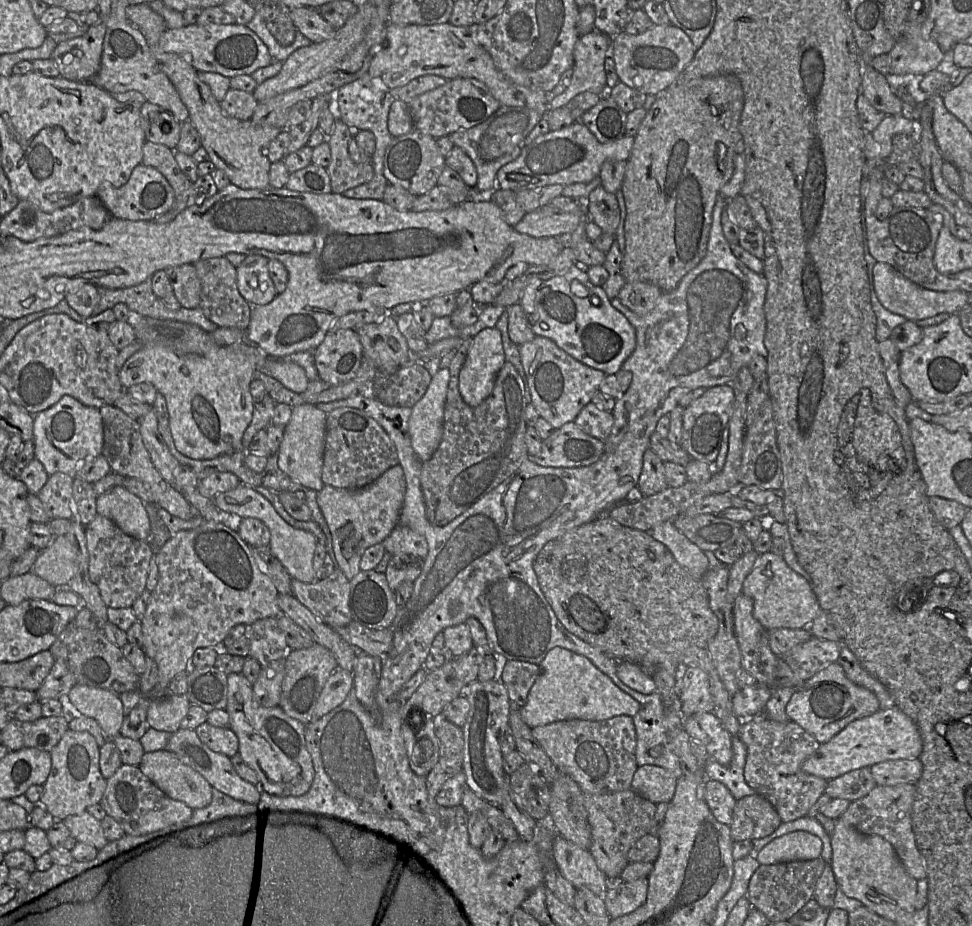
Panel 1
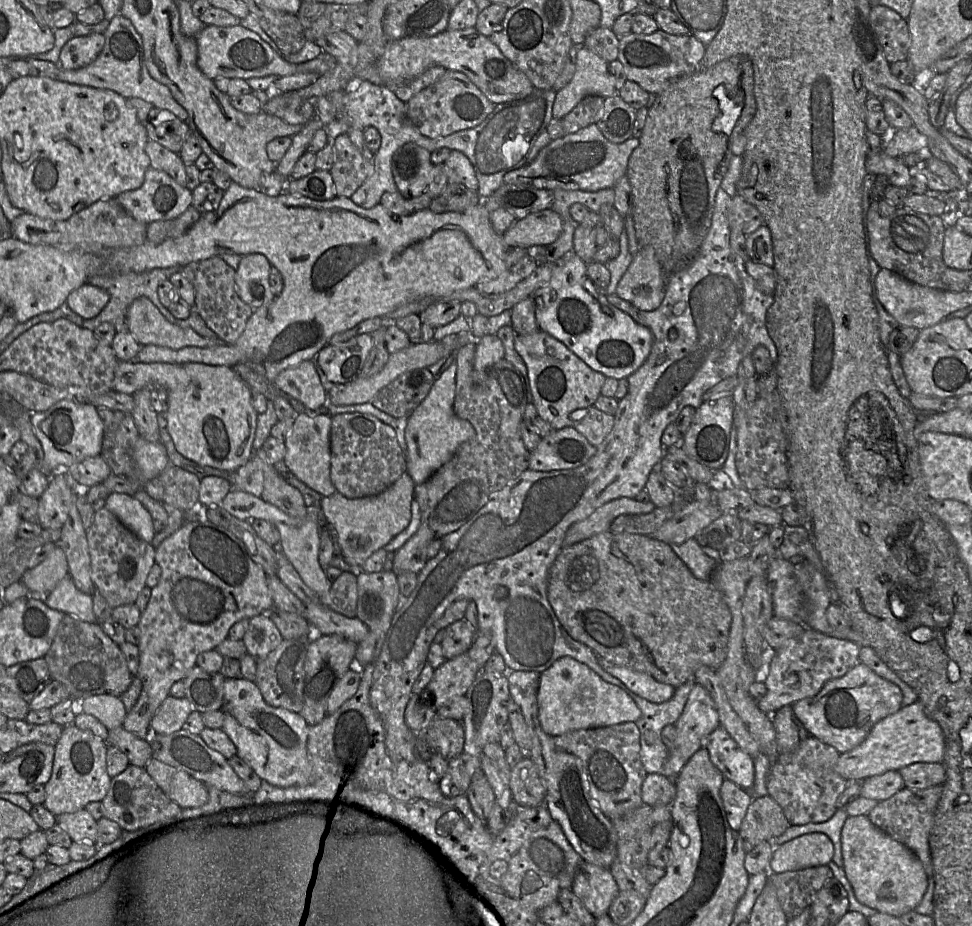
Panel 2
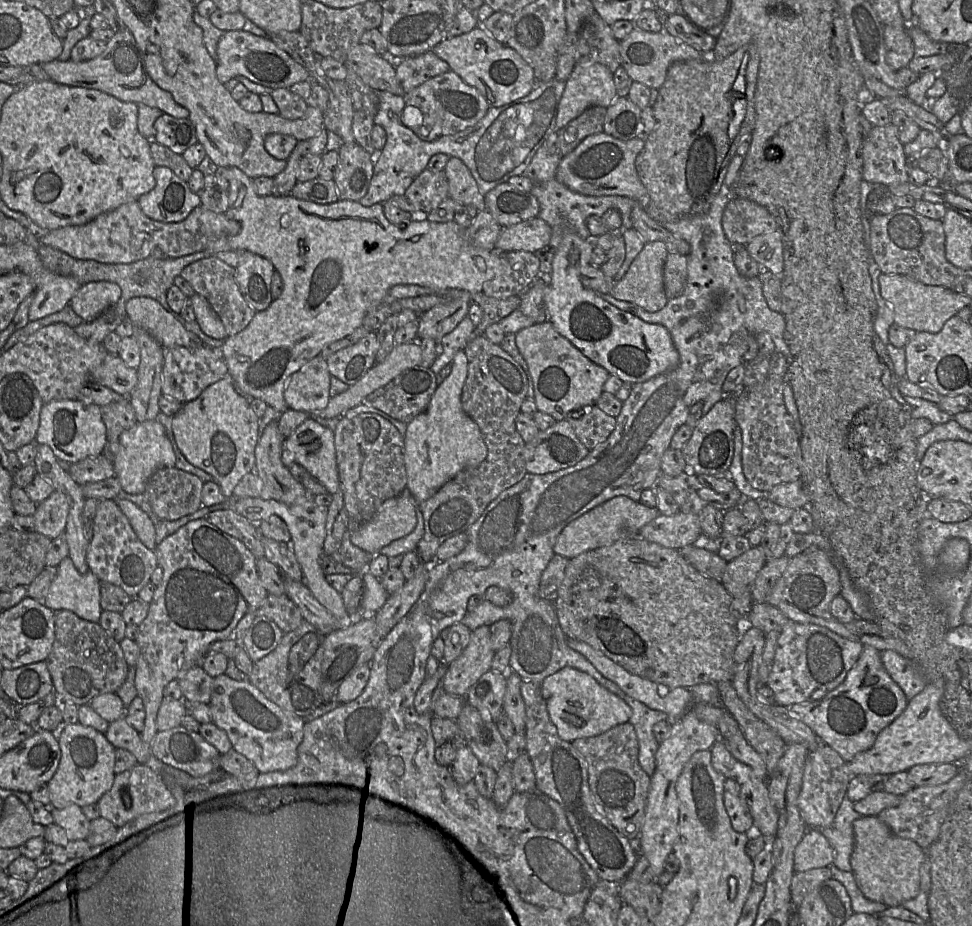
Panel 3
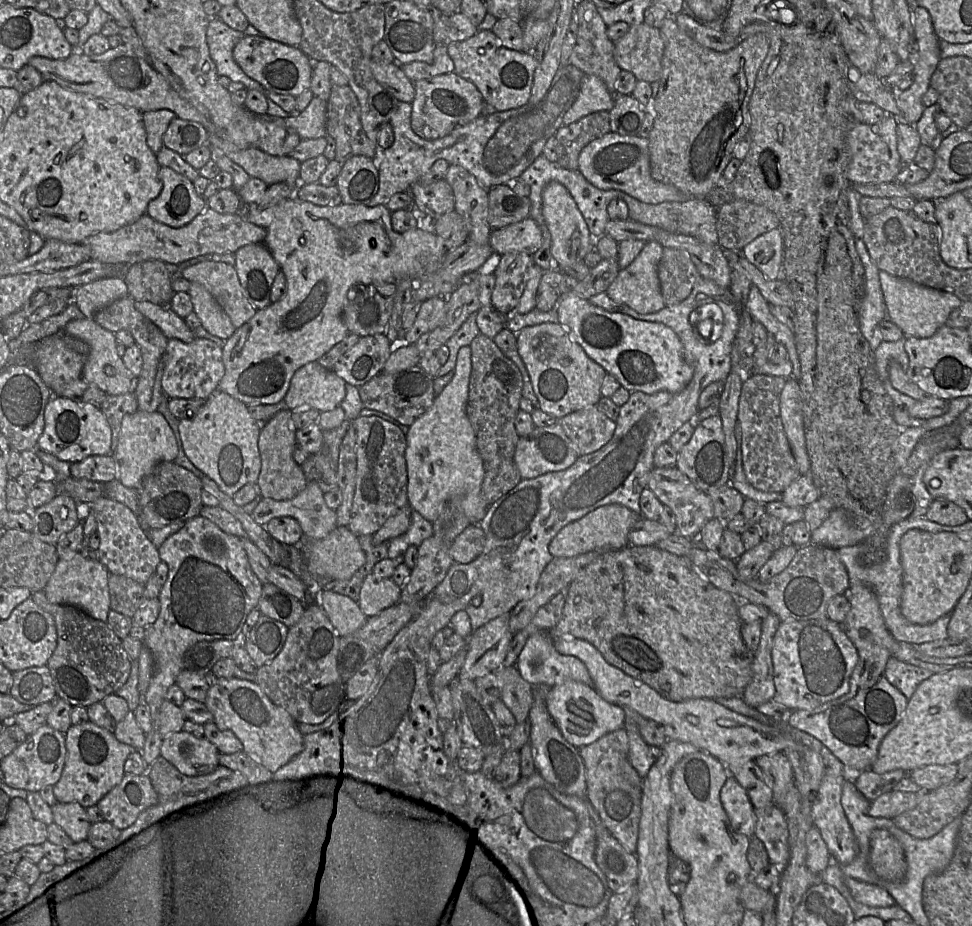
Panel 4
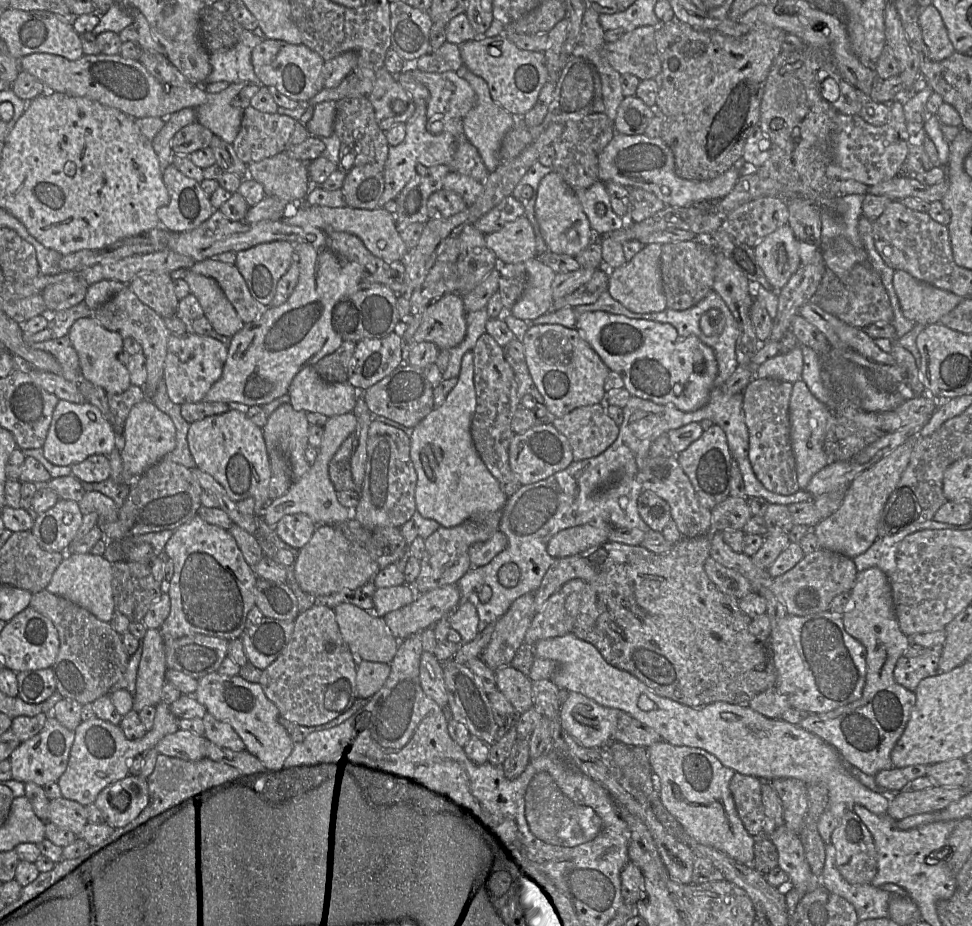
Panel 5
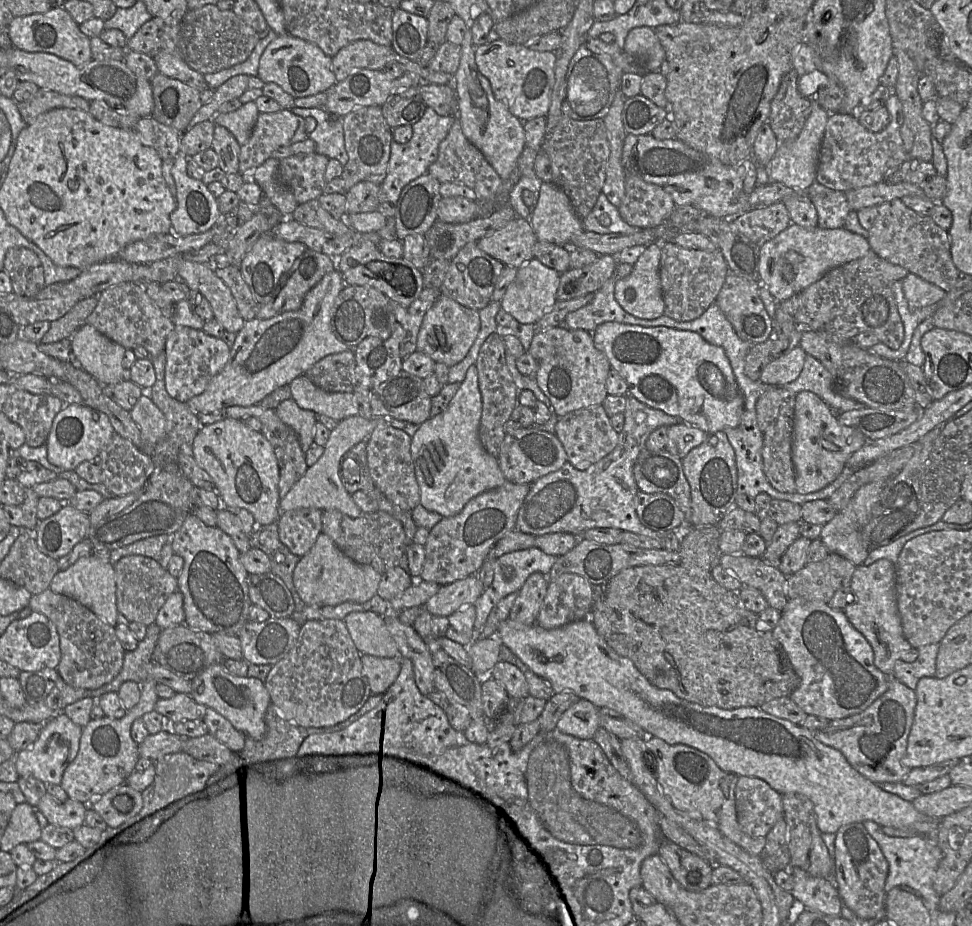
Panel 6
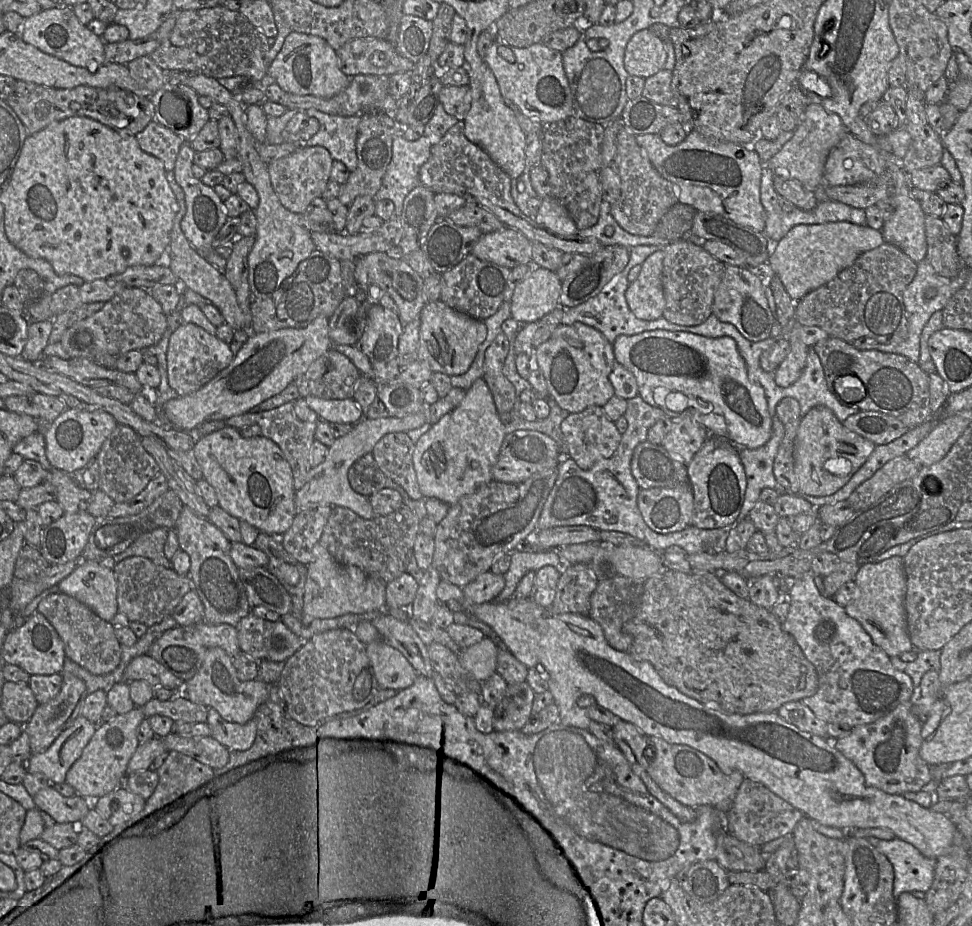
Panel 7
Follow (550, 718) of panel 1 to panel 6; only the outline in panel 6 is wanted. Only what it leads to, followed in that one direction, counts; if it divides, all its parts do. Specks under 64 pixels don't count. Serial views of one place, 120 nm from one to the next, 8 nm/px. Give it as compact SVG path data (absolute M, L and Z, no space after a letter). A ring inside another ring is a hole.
M580 698L561 717L563 719L558 721L557 729L579 739L594 739L600 727L599 708L586 699Z

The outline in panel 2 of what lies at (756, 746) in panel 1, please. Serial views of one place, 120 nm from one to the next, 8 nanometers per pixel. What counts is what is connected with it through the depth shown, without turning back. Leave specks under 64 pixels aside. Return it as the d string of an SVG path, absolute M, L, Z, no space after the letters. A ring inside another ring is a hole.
M809 735L793 752L776 757L766 779L767 794L780 806L789 825L826 822L835 814L836 801L848 783L835 771L839 756L835 748Z

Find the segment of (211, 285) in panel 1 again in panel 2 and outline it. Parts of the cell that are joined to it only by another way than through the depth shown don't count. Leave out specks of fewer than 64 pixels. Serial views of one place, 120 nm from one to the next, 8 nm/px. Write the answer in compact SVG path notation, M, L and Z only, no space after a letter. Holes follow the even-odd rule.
M213 256L184 266L181 273L195 289L195 305L191 308L191 312L197 311L207 326L224 343L234 344L243 333L254 311L238 294L236 270L229 266L222 257Z

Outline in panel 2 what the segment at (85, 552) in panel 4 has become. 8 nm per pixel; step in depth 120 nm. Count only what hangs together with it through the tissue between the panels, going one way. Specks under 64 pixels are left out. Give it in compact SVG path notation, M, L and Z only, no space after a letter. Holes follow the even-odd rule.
M70 575L65 576L50 592L44 602L48 607L82 621L96 623L93 613L93 598L78 590Z

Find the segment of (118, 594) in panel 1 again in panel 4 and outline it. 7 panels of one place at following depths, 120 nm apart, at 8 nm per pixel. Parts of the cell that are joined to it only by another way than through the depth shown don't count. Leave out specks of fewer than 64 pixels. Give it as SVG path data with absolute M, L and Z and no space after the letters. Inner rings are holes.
M102 496L89 505L97 523L100 539L95 558L102 563L110 574L122 575L140 584L146 584L154 575L161 562L156 546L148 539L141 528L138 517L126 505Z

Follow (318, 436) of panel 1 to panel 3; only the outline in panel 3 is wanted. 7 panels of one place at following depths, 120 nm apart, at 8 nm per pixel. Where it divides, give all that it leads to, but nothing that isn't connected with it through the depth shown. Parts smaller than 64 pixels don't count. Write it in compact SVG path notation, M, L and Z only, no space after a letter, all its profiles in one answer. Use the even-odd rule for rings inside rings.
M309 416L287 438L295 463L303 466L325 488L334 494L340 488L334 432Z

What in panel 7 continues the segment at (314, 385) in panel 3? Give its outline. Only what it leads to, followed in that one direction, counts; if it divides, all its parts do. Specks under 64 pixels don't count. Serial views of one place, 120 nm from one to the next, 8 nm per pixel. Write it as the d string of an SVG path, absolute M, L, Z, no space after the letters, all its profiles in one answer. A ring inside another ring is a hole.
M309 395L304 397L304 400L321 420L327 422L355 424L364 417L360 406L353 398L323 399Z

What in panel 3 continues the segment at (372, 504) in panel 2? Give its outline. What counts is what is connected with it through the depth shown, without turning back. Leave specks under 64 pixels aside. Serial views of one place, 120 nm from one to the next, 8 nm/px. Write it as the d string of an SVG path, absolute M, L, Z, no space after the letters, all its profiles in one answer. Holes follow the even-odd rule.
M406 487L399 495L384 501L369 521L358 525L350 521L352 544L372 555L379 554L381 548L415 528L417 504Z

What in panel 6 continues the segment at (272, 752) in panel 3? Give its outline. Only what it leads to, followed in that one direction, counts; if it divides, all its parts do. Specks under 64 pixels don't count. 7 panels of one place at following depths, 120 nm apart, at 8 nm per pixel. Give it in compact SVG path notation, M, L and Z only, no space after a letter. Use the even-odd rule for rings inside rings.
M222 662L210 666L192 680L190 696L197 703L214 709L248 738L260 740L265 736L265 713L272 701L264 682L260 679L232 675L224 668Z

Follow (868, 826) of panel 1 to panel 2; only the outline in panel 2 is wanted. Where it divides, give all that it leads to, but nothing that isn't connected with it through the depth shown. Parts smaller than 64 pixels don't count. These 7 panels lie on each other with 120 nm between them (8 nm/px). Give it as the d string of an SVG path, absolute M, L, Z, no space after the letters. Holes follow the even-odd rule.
M942 785L924 789L904 787L890 798L878 802L867 814L869 820L892 839L910 849L923 865L927 878L933 877L933 866L929 848L929 835L934 815L942 795Z

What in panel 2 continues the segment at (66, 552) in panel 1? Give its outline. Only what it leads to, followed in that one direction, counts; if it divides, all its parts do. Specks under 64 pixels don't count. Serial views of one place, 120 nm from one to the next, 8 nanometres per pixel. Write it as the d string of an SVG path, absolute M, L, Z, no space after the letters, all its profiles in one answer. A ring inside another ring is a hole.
M57 545L45 560L36 567L28 569L21 581L33 598L45 602L46 596L67 575L69 575L69 566L65 552Z

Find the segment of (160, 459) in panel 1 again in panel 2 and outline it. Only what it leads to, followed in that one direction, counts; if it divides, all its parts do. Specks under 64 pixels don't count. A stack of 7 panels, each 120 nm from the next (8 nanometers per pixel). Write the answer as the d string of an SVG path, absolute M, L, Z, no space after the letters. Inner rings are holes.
M144 387L133 394L134 409L132 417L140 437L150 442L160 441L158 413L151 404L151 388Z

